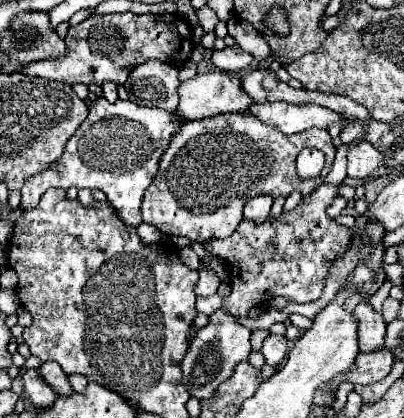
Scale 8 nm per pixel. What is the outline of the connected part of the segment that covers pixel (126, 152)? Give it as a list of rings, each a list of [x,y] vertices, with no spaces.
[[[99,97],[89,105],[87,119],[65,145],[65,153],[59,157],[59,161],[45,169],[45,173],[25,181],[21,209],[33,209],[49,187],[101,189],[109,203],[119,211],[123,223],[137,227],[141,223],[139,207],[143,193],[157,173],[157,165],[165,145],[169,143],[169,137],[179,127],[177,113],[165,113],[161,109],[149,109],[121,99],[109,103]]]

